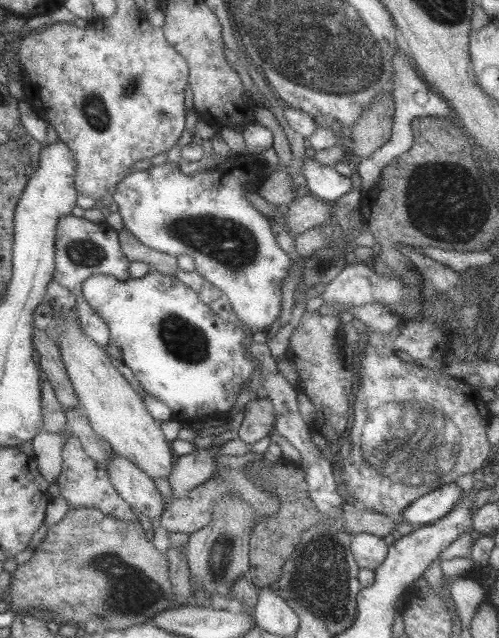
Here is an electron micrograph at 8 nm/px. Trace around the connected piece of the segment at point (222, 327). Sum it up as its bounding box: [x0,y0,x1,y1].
[81,271,254,426]

